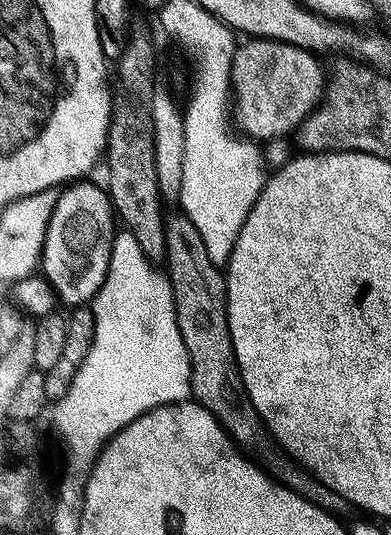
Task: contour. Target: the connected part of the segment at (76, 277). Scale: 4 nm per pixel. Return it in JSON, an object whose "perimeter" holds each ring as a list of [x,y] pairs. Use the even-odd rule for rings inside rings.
{"perimeter":[[[75,181],[59,194],[50,215],[40,256],[42,276],[53,286],[60,304],[84,306],[92,302],[108,273],[117,221],[108,192],[91,181]]]}

